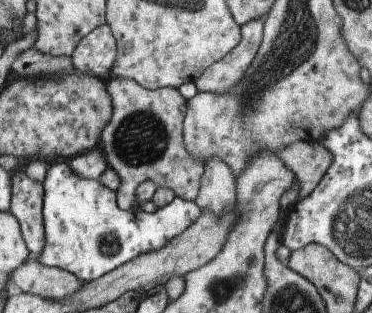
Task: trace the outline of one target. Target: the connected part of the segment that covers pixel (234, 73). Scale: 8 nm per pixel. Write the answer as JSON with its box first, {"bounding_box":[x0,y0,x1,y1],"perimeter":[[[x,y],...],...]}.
{"bounding_box":[195,17,265,93],"perimeter":[[[258,17],[240,27],[241,41],[238,46],[195,80],[199,92],[225,93],[244,76],[247,66],[254,60],[260,48],[264,19],[265,17]]]}

